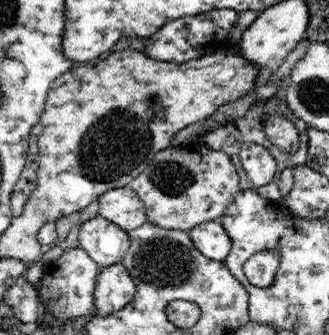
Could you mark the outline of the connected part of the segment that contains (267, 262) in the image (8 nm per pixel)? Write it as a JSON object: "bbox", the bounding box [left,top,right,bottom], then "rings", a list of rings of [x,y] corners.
{"bbox":[243,247,280,288],"rings":[[[274,247],[252,253],[243,270],[252,285],[266,288],[272,285],[279,263],[280,252]]]}

